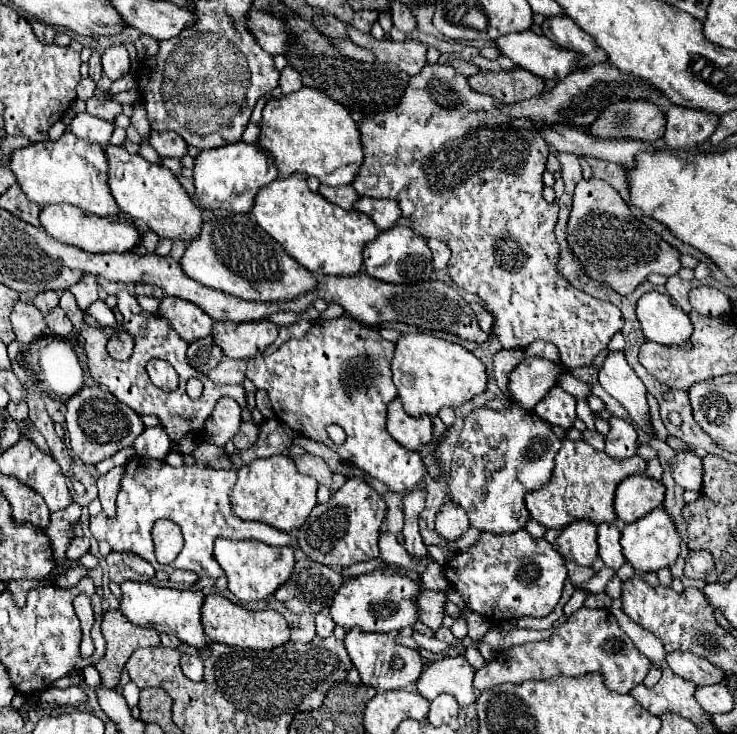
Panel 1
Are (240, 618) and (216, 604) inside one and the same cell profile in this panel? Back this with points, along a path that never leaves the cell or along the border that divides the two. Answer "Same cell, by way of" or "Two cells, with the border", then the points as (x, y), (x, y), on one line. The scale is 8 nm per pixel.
Same cell, by way of (230, 610)

